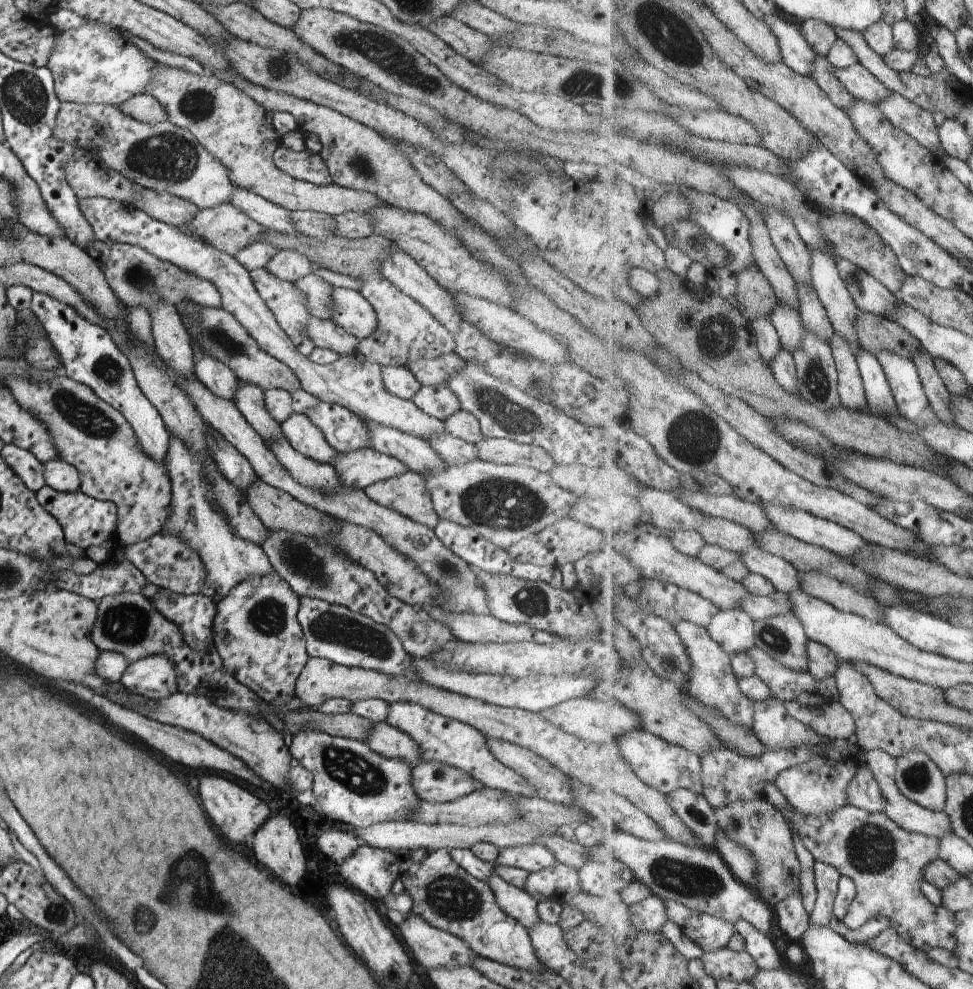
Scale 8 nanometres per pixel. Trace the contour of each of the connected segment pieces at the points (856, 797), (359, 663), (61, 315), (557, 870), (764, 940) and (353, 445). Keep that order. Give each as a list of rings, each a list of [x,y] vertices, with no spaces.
[[[862,764],[858,776],[850,786],[850,802],[852,805],[873,813],[888,810],[888,798],[884,794],[882,784],[874,772],[874,768]]]
[[[299,598],[298,622],[302,626],[306,650],[309,657],[320,657],[342,666],[376,670],[390,676],[404,676],[410,682],[421,682],[412,668],[412,657],[404,652],[402,642],[388,626],[377,623],[363,613],[350,610],[342,604]]]
[[[36,291],[30,300],[29,312],[40,320],[46,337],[57,351],[63,374],[89,386],[98,398],[119,410],[132,426],[144,454],[156,462],[164,462],[170,441],[169,431],[158,410],[140,390],[129,358],[118,350],[108,331],[86,322],[71,306]]]
[[[556,862],[548,868],[529,873],[524,889],[538,904],[544,901],[568,904],[569,897],[574,898],[581,891],[578,870]]]
[[[742,919],[736,922],[739,933],[746,936],[748,941],[748,952],[758,959],[758,964],[762,969],[772,970],[784,966],[783,954],[778,948],[778,944],[770,938],[767,932],[760,930],[758,926],[749,920]]]
[[[320,401],[305,415],[322,430],[328,444],[338,453],[372,449],[367,422],[342,405]]]

